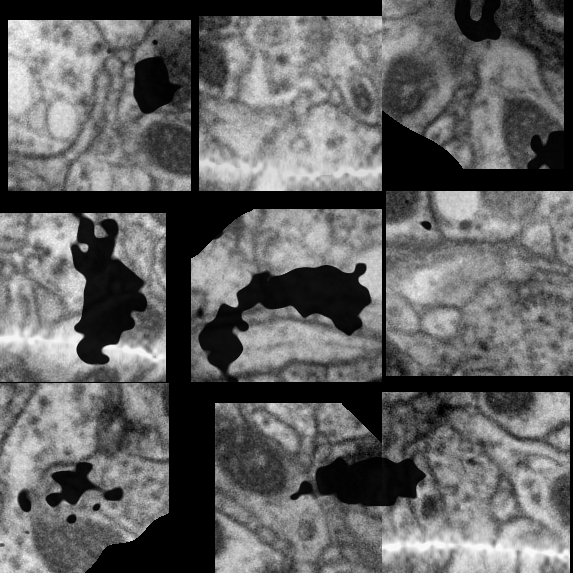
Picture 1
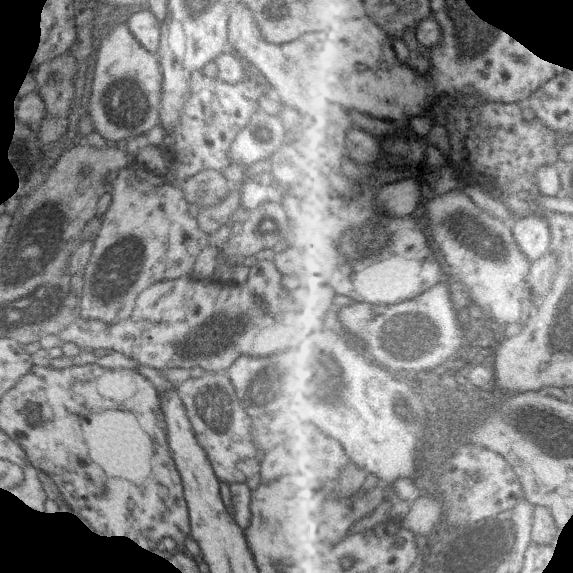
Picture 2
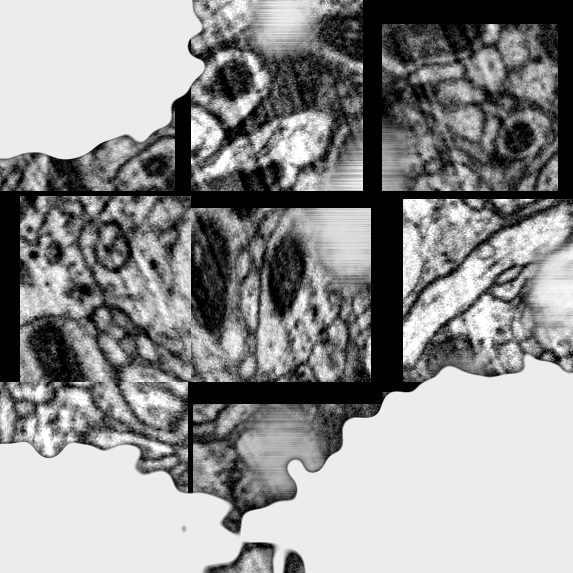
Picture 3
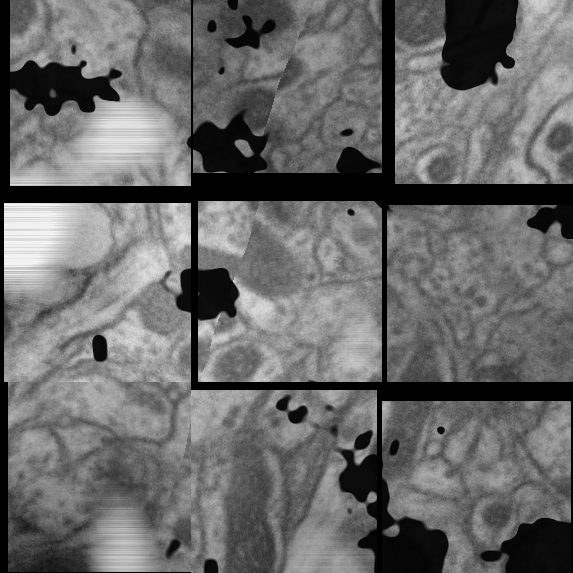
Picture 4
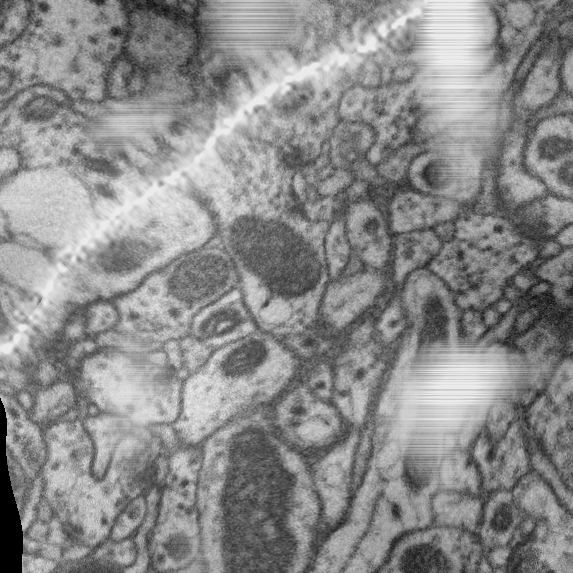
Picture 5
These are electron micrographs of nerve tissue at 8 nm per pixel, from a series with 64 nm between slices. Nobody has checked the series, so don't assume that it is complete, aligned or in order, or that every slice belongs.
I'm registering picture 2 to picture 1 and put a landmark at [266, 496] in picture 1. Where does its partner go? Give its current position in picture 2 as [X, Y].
[63, 224]

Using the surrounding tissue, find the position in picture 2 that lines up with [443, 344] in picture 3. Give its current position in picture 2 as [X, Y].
[205, 415]

